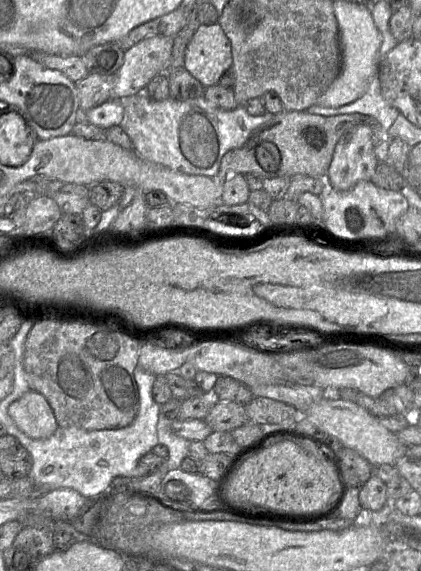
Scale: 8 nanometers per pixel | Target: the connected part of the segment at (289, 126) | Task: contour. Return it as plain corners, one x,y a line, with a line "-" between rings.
284,110
258,126
242,147
228,151
222,158
218,181
225,181
232,174
255,174
263,179
292,177
297,174
325,178
339,139
357,125
366,125
378,142
380,125
372,117
362,114
323,116
307,111

